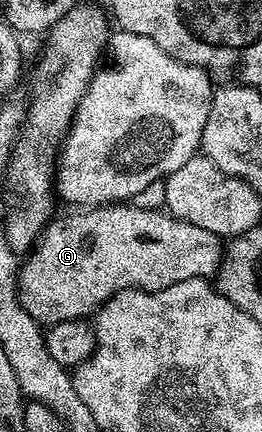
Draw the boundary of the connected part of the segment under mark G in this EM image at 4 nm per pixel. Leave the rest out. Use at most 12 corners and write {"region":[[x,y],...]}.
{"region":[[165,210],[51,218],[18,269],[37,323],[217,276],[224,239]]}

